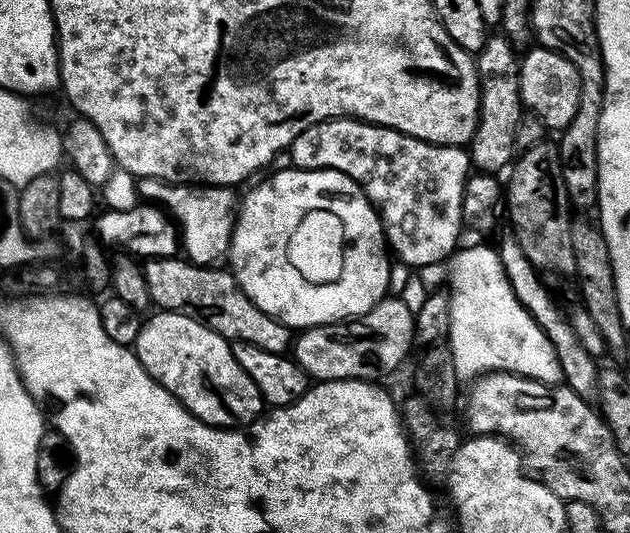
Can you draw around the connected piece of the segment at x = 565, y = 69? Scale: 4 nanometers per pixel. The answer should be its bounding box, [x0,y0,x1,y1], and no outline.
[519,44,581,131]

